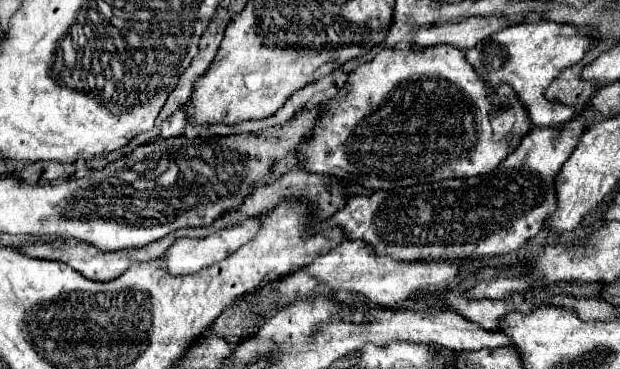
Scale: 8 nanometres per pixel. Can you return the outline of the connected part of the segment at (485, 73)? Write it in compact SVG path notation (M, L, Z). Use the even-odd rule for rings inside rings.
M538 19L530 23L528 21L514 23L486 37L474 49L466 51L466 59L470 65L474 65L474 69L482 75L482 79L488 85L498 87L500 83L508 83L522 99L532 123L536 127L542 127L542 125L558 125L574 117L572 107L546 101L544 91L552 83L552 79L558 77L562 69L576 65L590 47L594 47L594 39L586 33L580 35L578 29L574 29L574 25Z

